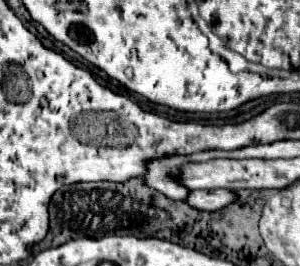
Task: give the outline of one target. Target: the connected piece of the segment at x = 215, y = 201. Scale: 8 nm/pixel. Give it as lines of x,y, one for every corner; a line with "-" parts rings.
221,189
221,191
189,191
189,199
185,203
201,211
219,211
233,201
235,193

